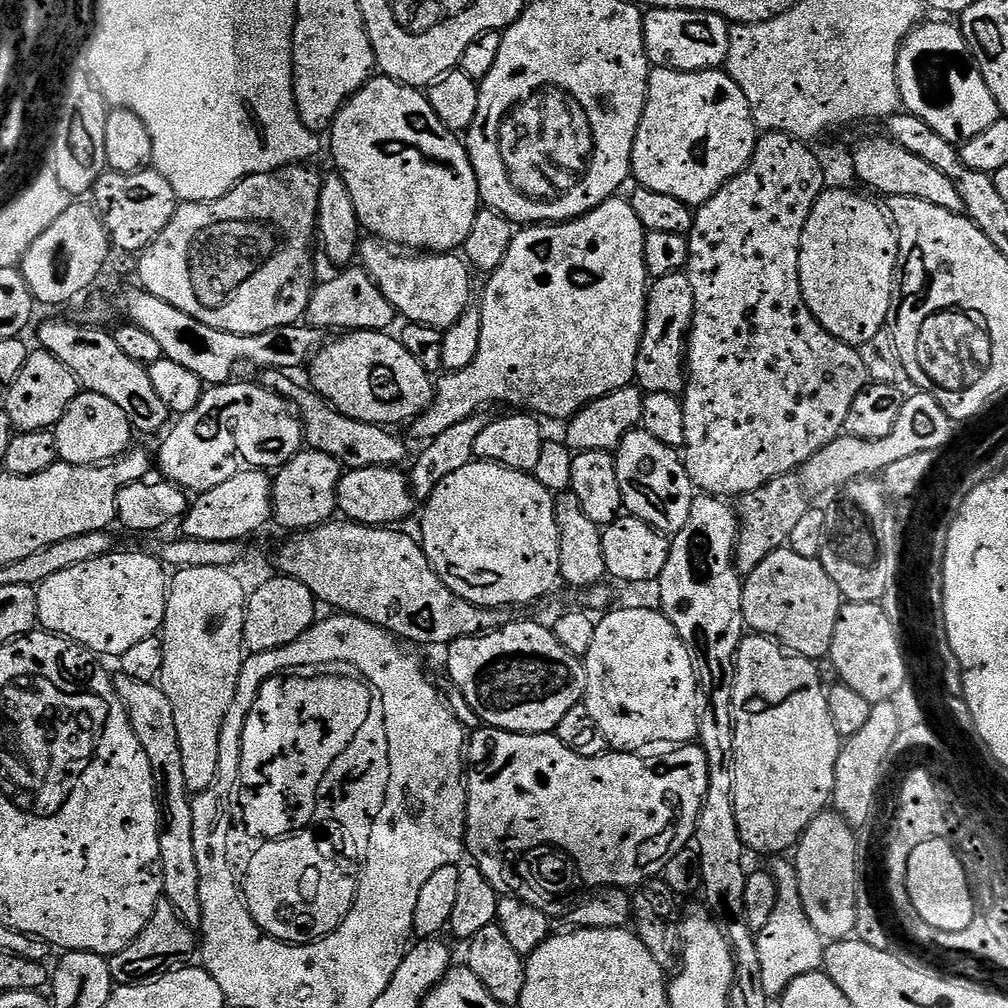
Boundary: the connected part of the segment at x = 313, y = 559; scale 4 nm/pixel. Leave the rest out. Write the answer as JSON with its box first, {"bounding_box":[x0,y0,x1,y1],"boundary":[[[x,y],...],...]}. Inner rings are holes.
{"bounding_box":[274,522,509,646],"boundary":[[[325,522],[316,528],[301,531],[293,540],[288,540],[280,548],[274,564],[285,576],[293,576],[312,591],[317,601],[329,604],[329,609],[340,614],[357,616],[371,624],[392,633],[401,641],[413,640],[416,644],[441,644],[447,646],[463,636],[482,636],[486,632],[497,632],[509,623],[509,613],[503,608],[479,608],[477,604],[466,602],[438,578],[426,558],[423,547],[415,535],[407,536],[396,532],[392,526],[369,526],[355,522]]]}

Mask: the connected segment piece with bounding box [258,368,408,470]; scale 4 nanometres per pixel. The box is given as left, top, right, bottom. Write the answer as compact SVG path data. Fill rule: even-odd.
M265 368L258 380L263 387L276 392L284 400L294 405L304 429L304 444L311 451L330 454L330 458L340 461L345 469L354 468L395 468L403 465L408 456L408 448L395 436L395 431L378 424L367 424L350 418L332 407L323 396L316 395L311 387L295 384L287 371L279 368Z

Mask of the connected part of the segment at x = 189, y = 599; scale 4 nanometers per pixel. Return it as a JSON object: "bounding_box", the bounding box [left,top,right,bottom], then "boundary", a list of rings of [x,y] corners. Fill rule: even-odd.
{"bounding_box":[158,568,246,794],"boundary":[[[182,568],[175,575],[171,577],[168,589],[168,605],[162,629],[164,657],[158,683],[166,698],[170,698],[170,706],[174,706],[174,726],[178,726],[178,742],[184,759],[182,774],[186,774],[186,786],[189,793],[199,794],[211,787],[220,774],[222,725],[234,702],[238,678],[242,674],[242,666],[246,659],[246,597],[241,583],[227,568]]]}

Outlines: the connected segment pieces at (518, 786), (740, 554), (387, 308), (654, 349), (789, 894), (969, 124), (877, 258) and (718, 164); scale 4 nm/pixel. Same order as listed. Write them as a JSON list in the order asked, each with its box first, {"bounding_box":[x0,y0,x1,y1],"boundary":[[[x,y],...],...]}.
[{"bounding_box":[466,726,708,918],"boundary":[[[481,726],[471,733],[472,740],[476,744],[484,744],[485,752],[484,757],[477,762],[476,765],[469,767],[466,772],[466,787],[468,789],[468,830],[466,833],[466,852],[469,857],[479,866],[482,870],[483,876],[487,881],[494,886],[498,894],[507,894],[510,896],[517,896],[522,902],[530,902],[530,906],[534,906],[538,910],[542,910],[542,914],[546,914],[550,918],[556,916],[563,917],[565,914],[571,912],[574,903],[576,891],[580,888],[580,876],[588,884],[596,884],[592,886],[611,886],[613,888],[626,888],[629,890],[635,889],[637,886],[645,883],[649,879],[651,868],[659,869],[661,865],[667,861],[668,857],[674,852],[681,852],[683,848],[689,847],[690,841],[696,835],[696,823],[700,820],[700,807],[704,805],[704,795],[708,789],[708,772],[700,772],[700,770],[708,770],[708,756],[701,750],[699,743],[689,742],[676,747],[668,752],[664,757],[660,756],[644,756],[648,754],[637,754],[636,752],[621,752],[619,750],[609,750],[603,756],[596,756],[595,758],[582,758],[582,754],[574,754],[574,750],[570,750],[556,737],[555,734],[529,734],[526,732],[507,732],[506,730],[498,730],[497,728],[489,728]]]},{"bounding_box":[735,474,810,573],"boundary":[[[792,474],[778,476],[743,497],[742,531],[738,537],[735,559],[745,573],[752,572],[771,552],[777,552],[788,544],[790,534],[794,534],[795,524],[810,506],[808,499],[810,496],[803,483]]]},{"bounding_box":[306,266,398,333],"boundary":[[[350,266],[332,276],[329,280],[321,279],[312,289],[308,303],[306,323],[309,328],[329,330],[341,328],[341,333],[350,332],[388,332],[391,324],[398,320],[394,306],[382,294],[376,283],[368,276],[363,266]]]},{"bounding_box":[635,272,695,396],"boundary":[[[675,272],[666,274],[666,278],[651,281],[635,378],[635,383],[645,393],[680,396],[685,391],[686,345],[695,313],[694,289],[690,287],[690,278],[687,274]]]},{"bounding_box":[755,858,826,998],"boundary":[[[780,858],[770,868],[776,880],[778,902],[774,902],[774,914],[766,918],[766,926],[755,933],[758,946],[758,966],[762,974],[762,990],[769,998],[779,998],[794,982],[794,978],[802,978],[802,974],[819,972],[824,967],[824,950],[826,941],[814,930],[810,918],[806,918],[806,910],[802,906],[802,894],[798,890],[798,874],[795,863],[791,859]]]},{"bounding_box":[896,23,1002,146],"boundary":[[[928,23],[912,31],[900,48],[896,63],[900,103],[907,115],[922,118],[930,130],[959,146],[982,130],[990,130],[1002,113],[959,27],[955,23]]]},{"bounding_box":[800,192,900,346],"boundary":[[[821,192],[804,227],[800,285],[816,321],[834,338],[859,346],[885,331],[889,323],[894,308],[892,279],[897,279],[900,262],[900,237],[883,211],[874,213],[872,220],[864,220],[872,212],[870,201],[852,192],[840,192],[836,197],[830,192]]]},{"bounding_box":[631,67,758,206],"boundary":[[[653,67],[648,78],[648,97],[634,138],[631,175],[641,188],[671,194],[689,206],[704,204],[726,182],[733,180],[752,161],[758,129],[750,114],[746,94],[738,90],[732,77],[724,70],[711,72],[679,72]]]}]

